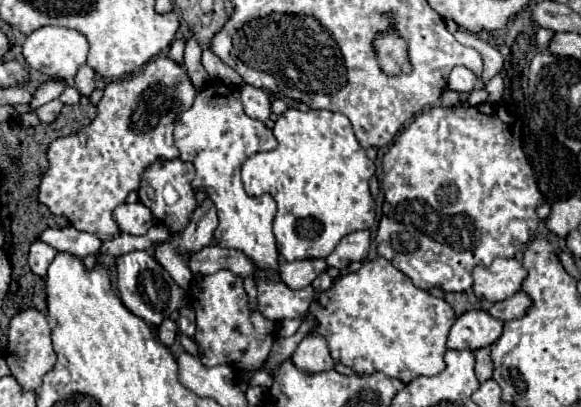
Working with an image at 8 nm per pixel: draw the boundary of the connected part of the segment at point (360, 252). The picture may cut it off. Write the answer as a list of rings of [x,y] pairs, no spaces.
[[[368,230],[352,232],[340,240],[336,250],[326,258],[326,262],[328,266],[342,270],[350,262],[362,262],[368,256],[368,248],[370,248],[370,232]]]

